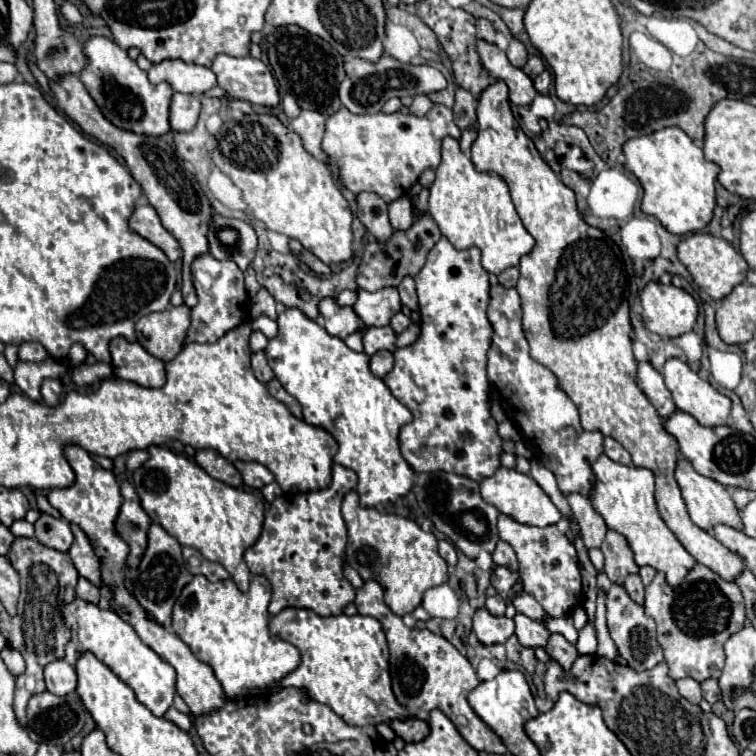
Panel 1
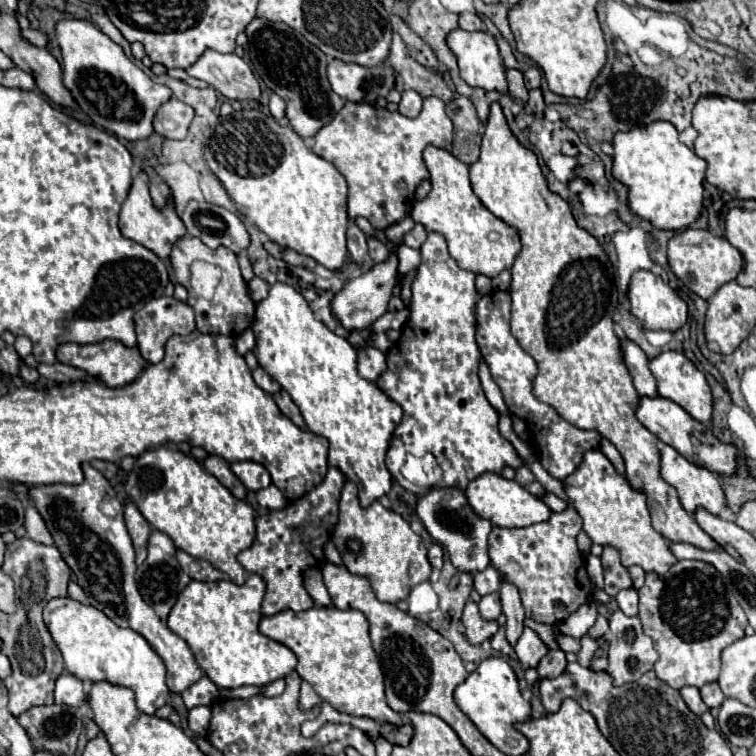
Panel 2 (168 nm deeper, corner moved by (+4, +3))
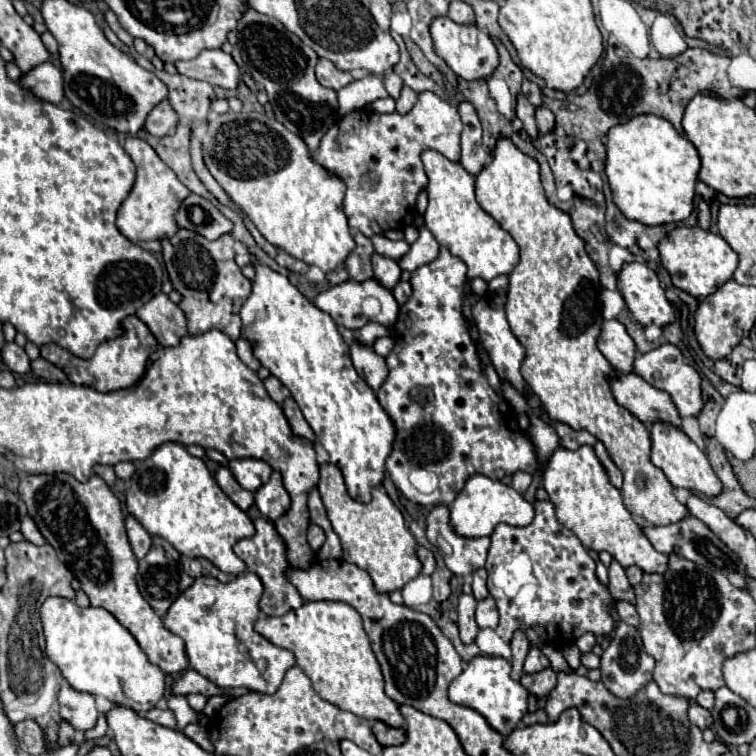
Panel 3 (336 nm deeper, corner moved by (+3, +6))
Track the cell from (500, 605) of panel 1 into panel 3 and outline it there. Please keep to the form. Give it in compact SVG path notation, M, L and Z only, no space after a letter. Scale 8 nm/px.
M485 598L477 602L475 618L479 628L497 628L497 608L493 606L493 598Z

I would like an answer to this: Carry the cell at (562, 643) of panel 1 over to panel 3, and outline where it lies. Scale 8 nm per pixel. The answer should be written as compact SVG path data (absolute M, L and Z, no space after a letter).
M545 668L537 674L529 674L529 676L523 676L521 678L521 684L529 690L529 694L535 694L537 698L543 698L547 696L553 686L557 684L557 674L551 670L551 668Z

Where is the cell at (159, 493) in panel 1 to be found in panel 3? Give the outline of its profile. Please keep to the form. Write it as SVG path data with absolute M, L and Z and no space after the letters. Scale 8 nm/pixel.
M165 442L153 456L137 464L125 494L125 506L151 536L165 538L179 554L207 558L225 574L237 576L245 572L245 562L237 558L233 546L253 536L255 526L249 516L223 494L207 464L191 456L183 444Z

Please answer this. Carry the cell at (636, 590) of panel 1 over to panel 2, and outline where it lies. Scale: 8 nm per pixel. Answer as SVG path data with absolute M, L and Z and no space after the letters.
M634 587L630 589L622 589L616 595L618 607L626 613L626 615L638 615L638 591Z

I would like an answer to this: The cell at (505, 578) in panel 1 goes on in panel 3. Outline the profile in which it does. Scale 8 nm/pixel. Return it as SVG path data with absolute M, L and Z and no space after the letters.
M485 568L473 572L473 596L475 596L475 600L483 600L489 596L489 592L487 592L487 570Z

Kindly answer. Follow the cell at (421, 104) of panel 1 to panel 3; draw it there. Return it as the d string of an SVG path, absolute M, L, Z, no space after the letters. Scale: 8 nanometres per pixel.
M403 86L403 90L401 90L401 96L399 96L399 100L397 100L397 112L399 114L407 114L411 108L413 108L413 104L417 102L417 92L413 92L409 86Z

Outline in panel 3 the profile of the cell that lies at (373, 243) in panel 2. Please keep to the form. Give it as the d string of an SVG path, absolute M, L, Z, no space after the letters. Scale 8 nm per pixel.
M373 254L373 272L375 272L377 282L387 290L393 290L401 278L399 264L395 260L379 256L379 254Z

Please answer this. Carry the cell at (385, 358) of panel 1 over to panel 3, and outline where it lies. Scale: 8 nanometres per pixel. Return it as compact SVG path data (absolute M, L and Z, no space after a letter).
M353 342L351 358L353 358L357 374L361 374L361 378L365 378L365 382L377 392L387 378L385 358L381 358L373 348L361 346L359 342Z

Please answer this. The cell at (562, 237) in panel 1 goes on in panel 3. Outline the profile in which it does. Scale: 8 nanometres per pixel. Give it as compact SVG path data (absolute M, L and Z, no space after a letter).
M501 138L493 150L493 160L485 170L475 178L475 192L477 202L481 208L503 228L507 230L513 240L519 246L521 260L515 266L515 270L509 274L509 290L507 290L507 302L505 302L505 314L511 324L513 334L517 340L525 346L525 360L521 364L521 376L527 382L527 386L539 396L547 416L553 422L563 422L571 426L573 430L587 430L597 440L601 440L615 462L615 466L623 474L623 502L627 510L643 518L649 524L663 526L679 522L687 516L687 508L679 504L679 500L673 496L673 488L657 466L651 464L651 436L647 426L635 418L629 410L619 406L611 394L607 378L615 376L615 370L607 362L607 358L597 350L597 336L601 332L601 306L599 306L599 272L591 258L585 252L583 240L575 234L569 214L561 212L559 208L551 206L545 198L541 180L539 180L539 166L533 158L521 154L513 142L507 138Z

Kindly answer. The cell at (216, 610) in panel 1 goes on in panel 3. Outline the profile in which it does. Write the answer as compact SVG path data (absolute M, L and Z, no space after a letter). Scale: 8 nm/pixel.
M243 572L227 584L201 576L173 602L163 618L165 628L183 638L189 666L219 688L249 688L261 694L275 694L285 672L295 666L295 656L289 650L273 646L253 630L261 594L263 584L253 572Z

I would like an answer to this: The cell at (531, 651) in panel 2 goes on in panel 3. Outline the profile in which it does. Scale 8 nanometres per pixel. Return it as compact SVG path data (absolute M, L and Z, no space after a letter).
M531 648L529 654L527 654L527 660L525 660L525 672L527 674L533 674L533 672L541 672L549 666L549 660L545 658L545 654L537 648Z

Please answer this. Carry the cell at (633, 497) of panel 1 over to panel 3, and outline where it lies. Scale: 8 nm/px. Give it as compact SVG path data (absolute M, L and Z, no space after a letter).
M581 446L577 450L557 448L543 474L543 488L555 506L559 524L569 528L579 542L595 552L609 552L623 568L639 566L647 574L663 574L667 566L667 556L653 550L651 542L641 532L641 526L633 520L631 512L625 508L621 492L611 486L605 468L595 456L591 446Z

